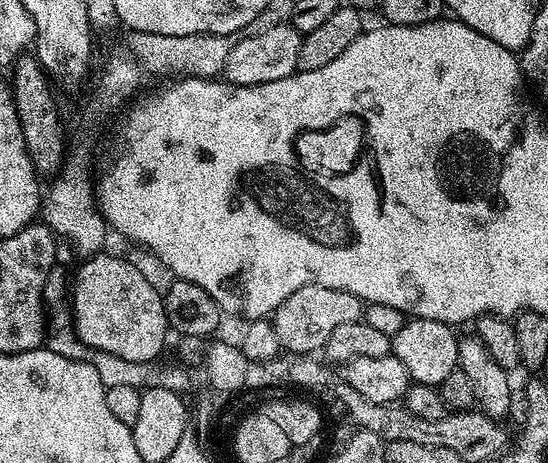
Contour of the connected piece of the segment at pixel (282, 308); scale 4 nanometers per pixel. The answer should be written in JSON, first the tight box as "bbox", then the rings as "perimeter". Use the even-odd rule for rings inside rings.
{"bbox":[273,283,365,355],"perimeter":[[[316,283],[297,289],[273,313],[273,322],[277,341],[284,352],[295,355],[310,355],[322,352],[325,341],[329,341],[329,333],[340,325],[349,325],[349,321],[363,319],[365,315],[364,300],[353,293],[345,293],[341,289],[318,287]]]}

